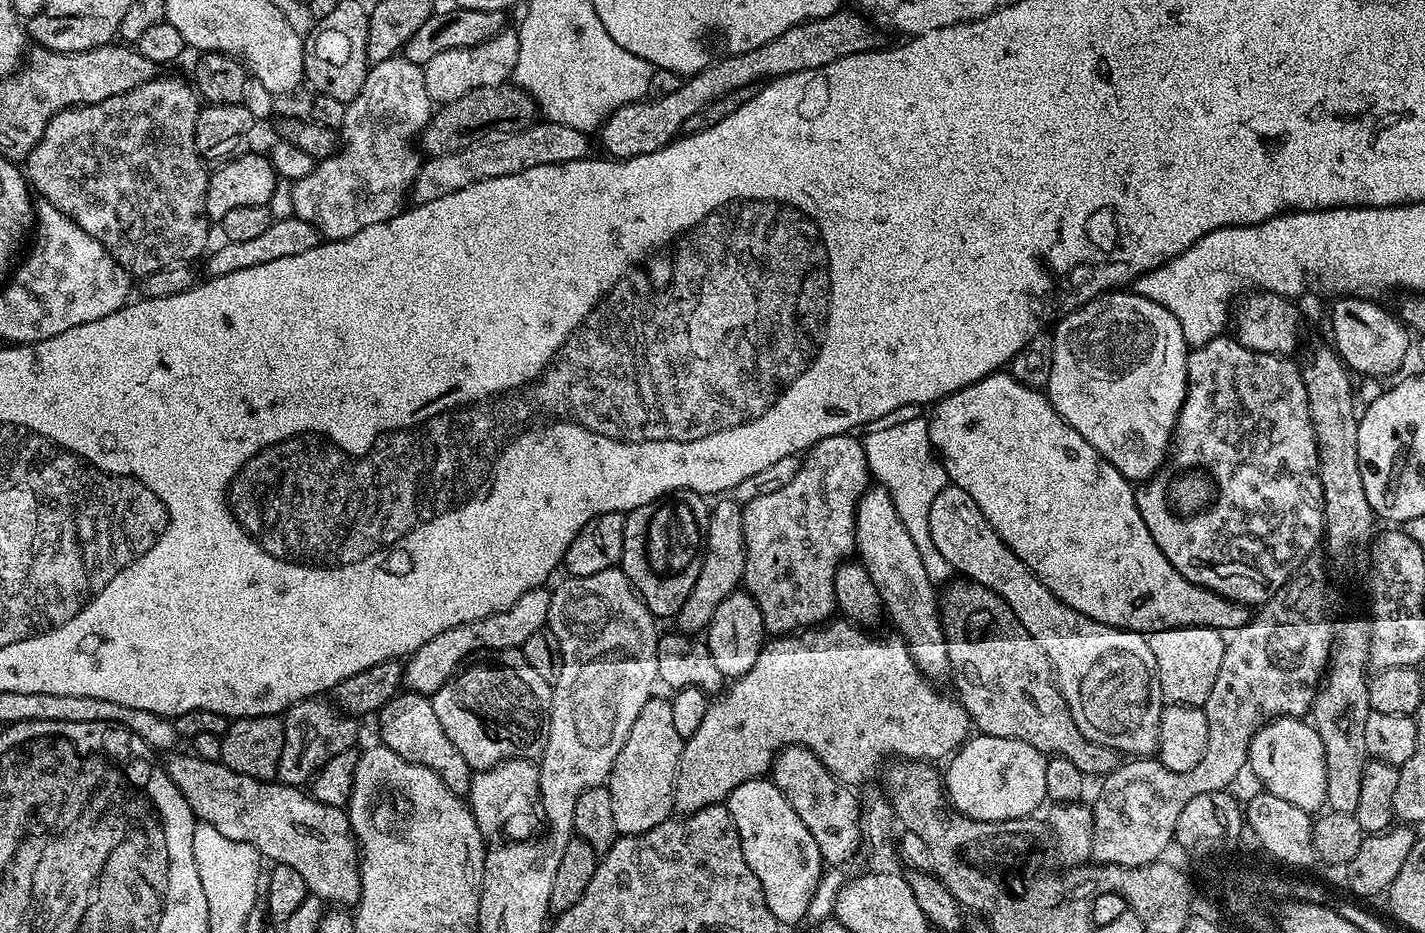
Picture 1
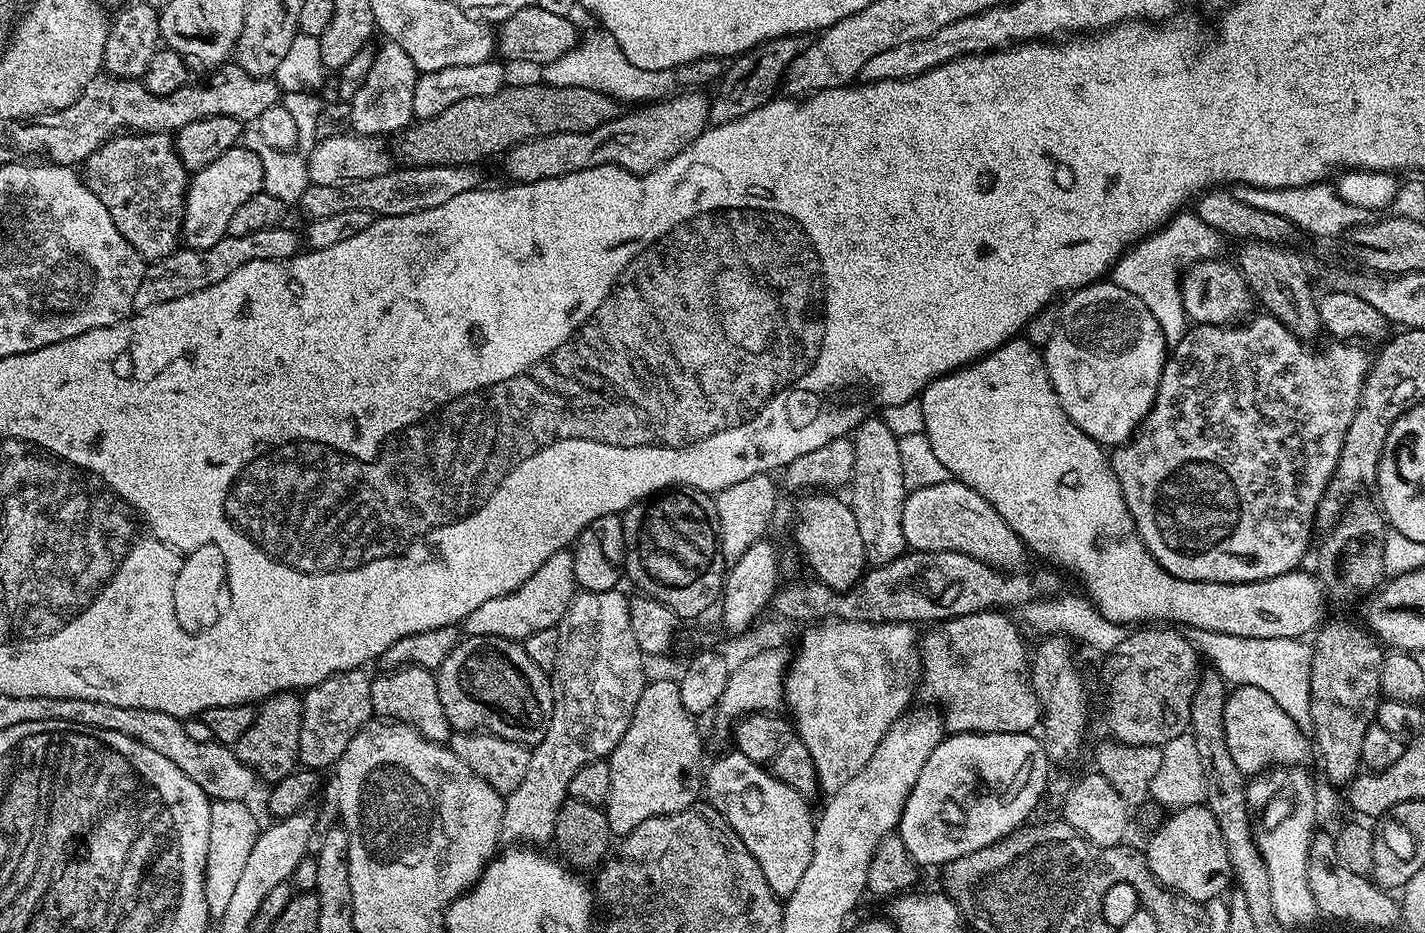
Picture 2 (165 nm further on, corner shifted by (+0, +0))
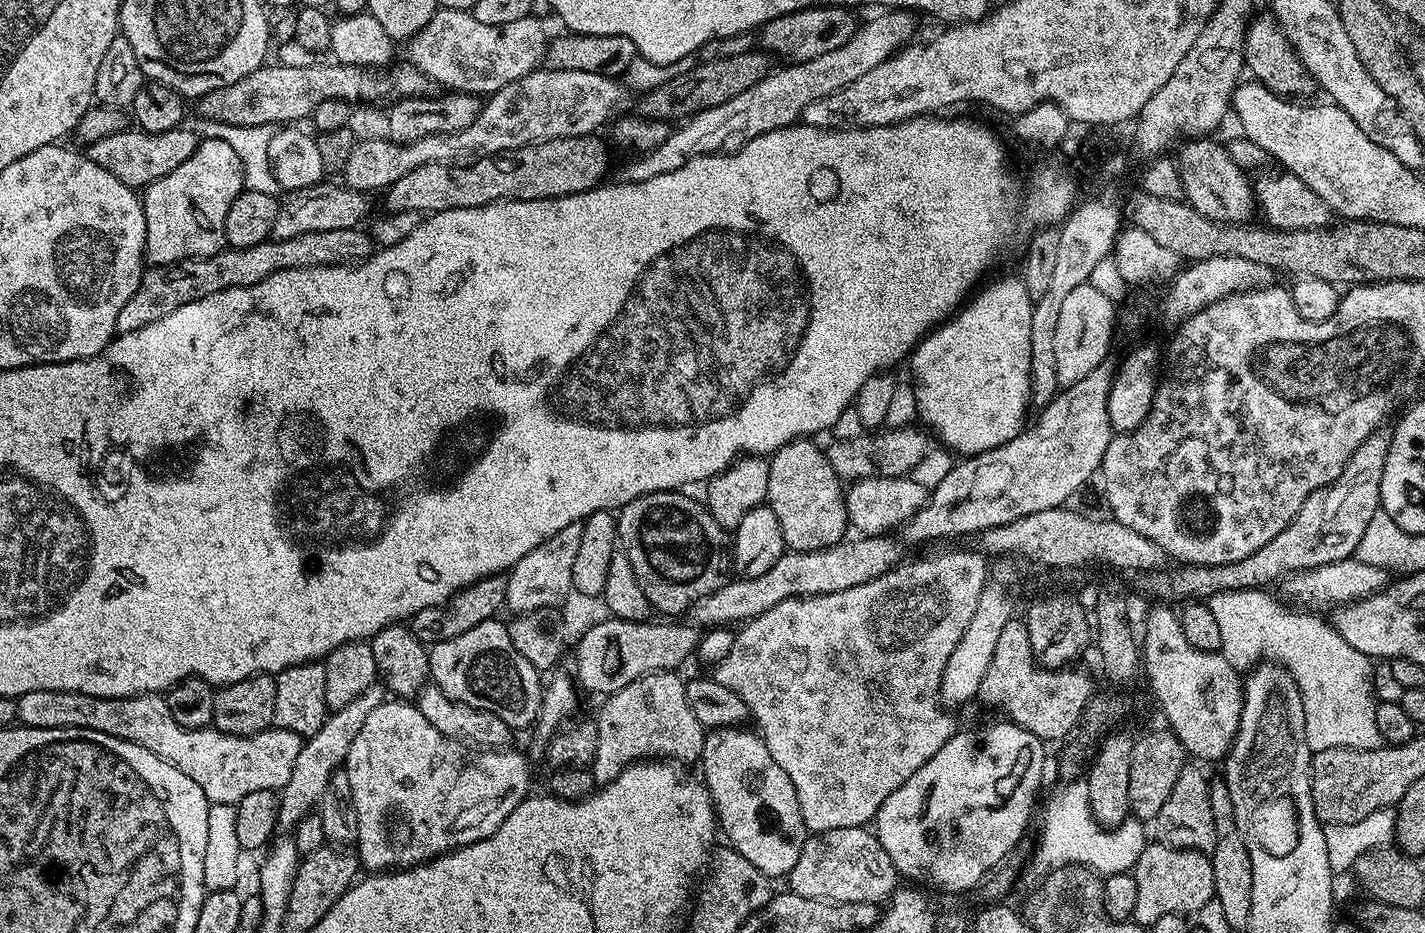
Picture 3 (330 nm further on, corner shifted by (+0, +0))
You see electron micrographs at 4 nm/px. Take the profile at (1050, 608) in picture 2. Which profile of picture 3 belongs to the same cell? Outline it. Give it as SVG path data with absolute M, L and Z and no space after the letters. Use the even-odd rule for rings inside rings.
M1265 589L1220 591L1208 598L1207 604L1221 631L1224 657L1237 670L1248 670L1263 662L1284 666L1294 678L1302 695L1303 736L1307 748L1314 754L1332 748L1376 749L1383 745L1378 734L1376 705L1378 697L1374 690L1373 661L1360 650L1346 642L1333 625L1306 612L1290 611L1278 604Z

